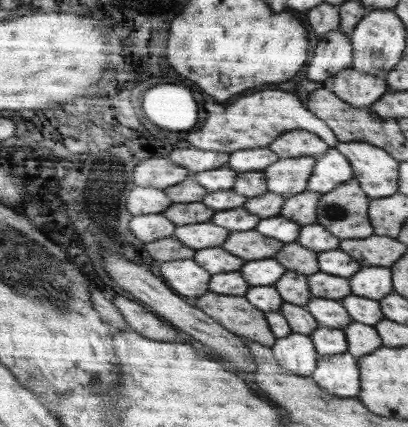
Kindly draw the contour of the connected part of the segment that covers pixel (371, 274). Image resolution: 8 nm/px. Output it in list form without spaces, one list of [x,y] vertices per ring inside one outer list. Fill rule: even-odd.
[[[366,267],[350,277],[354,295],[368,299],[382,299],[392,291],[392,273],[388,267]]]

